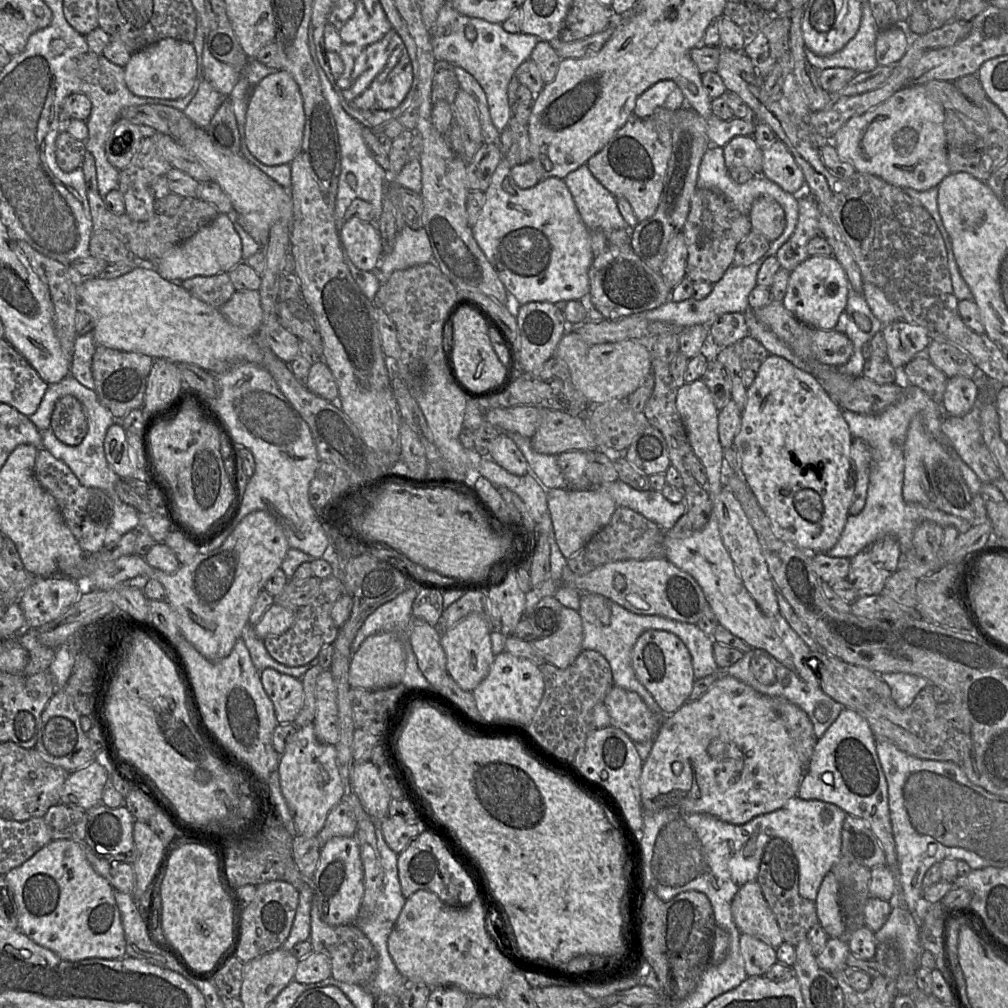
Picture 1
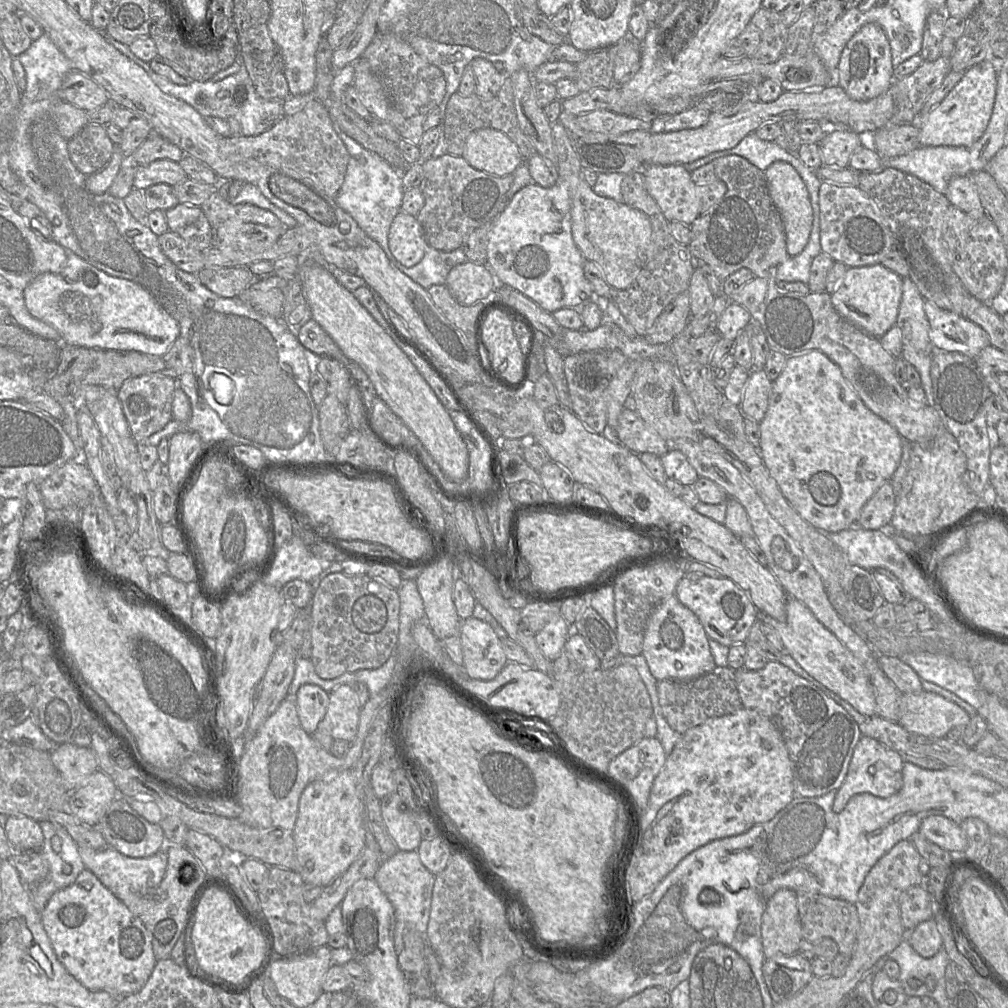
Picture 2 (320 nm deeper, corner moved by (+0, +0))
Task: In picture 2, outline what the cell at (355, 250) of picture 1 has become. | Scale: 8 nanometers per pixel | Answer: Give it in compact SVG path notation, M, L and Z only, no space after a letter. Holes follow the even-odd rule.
M399 212L388 233L388 248L393 258L405 267L413 267L423 259L427 247L416 216Z

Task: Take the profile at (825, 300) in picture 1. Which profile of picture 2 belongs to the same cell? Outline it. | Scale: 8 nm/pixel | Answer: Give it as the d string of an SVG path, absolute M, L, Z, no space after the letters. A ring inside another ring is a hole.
M881 264L849 267L839 285L830 293L836 311L846 320L875 337L895 326L902 297L903 279Z

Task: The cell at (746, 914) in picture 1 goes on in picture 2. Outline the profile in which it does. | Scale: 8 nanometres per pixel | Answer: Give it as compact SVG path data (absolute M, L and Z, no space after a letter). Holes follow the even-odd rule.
M781 888L767 901L762 916L761 940L764 955L771 958L797 953L802 939L796 892Z

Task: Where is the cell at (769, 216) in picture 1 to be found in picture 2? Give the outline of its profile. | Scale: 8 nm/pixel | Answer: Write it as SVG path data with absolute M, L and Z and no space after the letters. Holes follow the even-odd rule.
M776 161L764 170L769 194L779 210L786 232L790 256L800 254L809 241L813 224L813 209L807 187L797 170L789 163Z

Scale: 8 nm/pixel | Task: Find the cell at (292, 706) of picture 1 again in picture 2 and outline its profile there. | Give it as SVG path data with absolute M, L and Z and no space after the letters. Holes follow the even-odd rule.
M315 684L302 685L296 694L296 706L300 724L304 731L312 735L324 718L330 694Z

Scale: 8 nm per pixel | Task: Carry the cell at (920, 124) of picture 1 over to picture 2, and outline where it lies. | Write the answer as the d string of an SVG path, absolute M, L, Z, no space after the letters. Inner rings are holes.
M989 57L964 72L961 80L928 115L920 128L920 147L968 146L984 132L993 113L1001 62L1003 60Z

